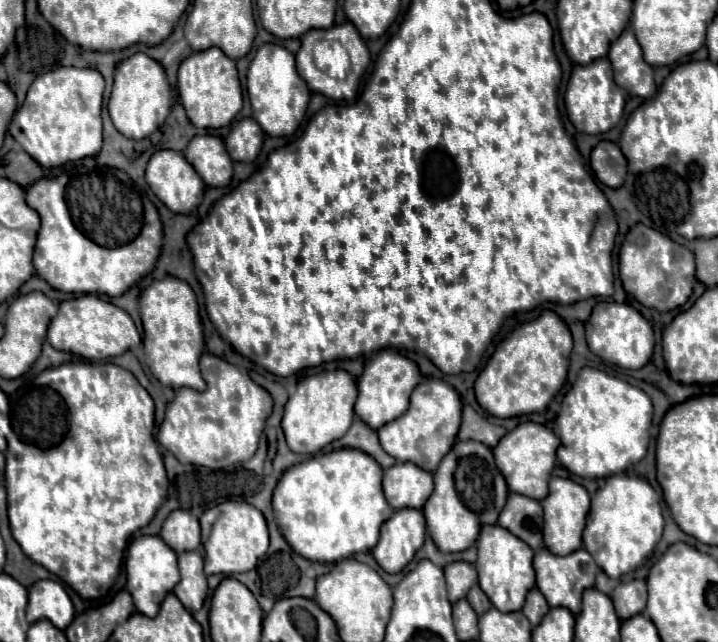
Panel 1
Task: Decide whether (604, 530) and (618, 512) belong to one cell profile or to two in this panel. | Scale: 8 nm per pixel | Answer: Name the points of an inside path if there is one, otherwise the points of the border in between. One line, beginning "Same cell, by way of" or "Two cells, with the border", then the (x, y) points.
Same cell, by way of (601, 525)

